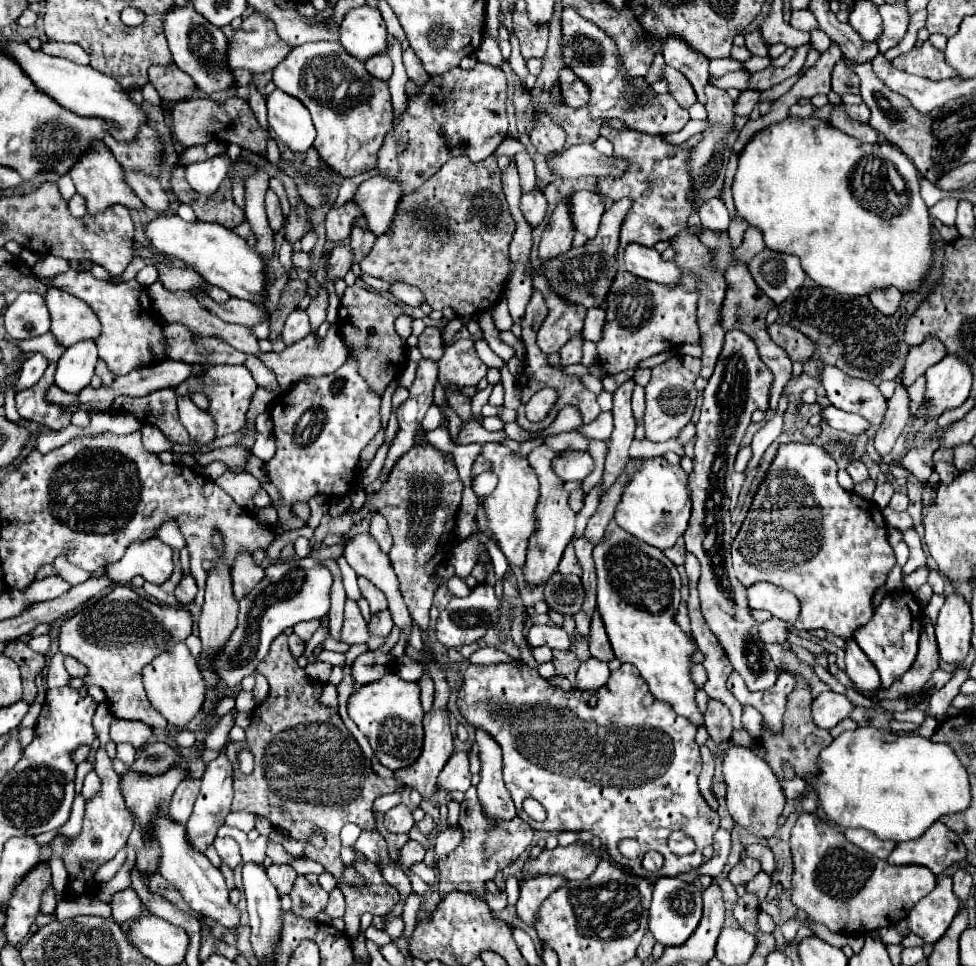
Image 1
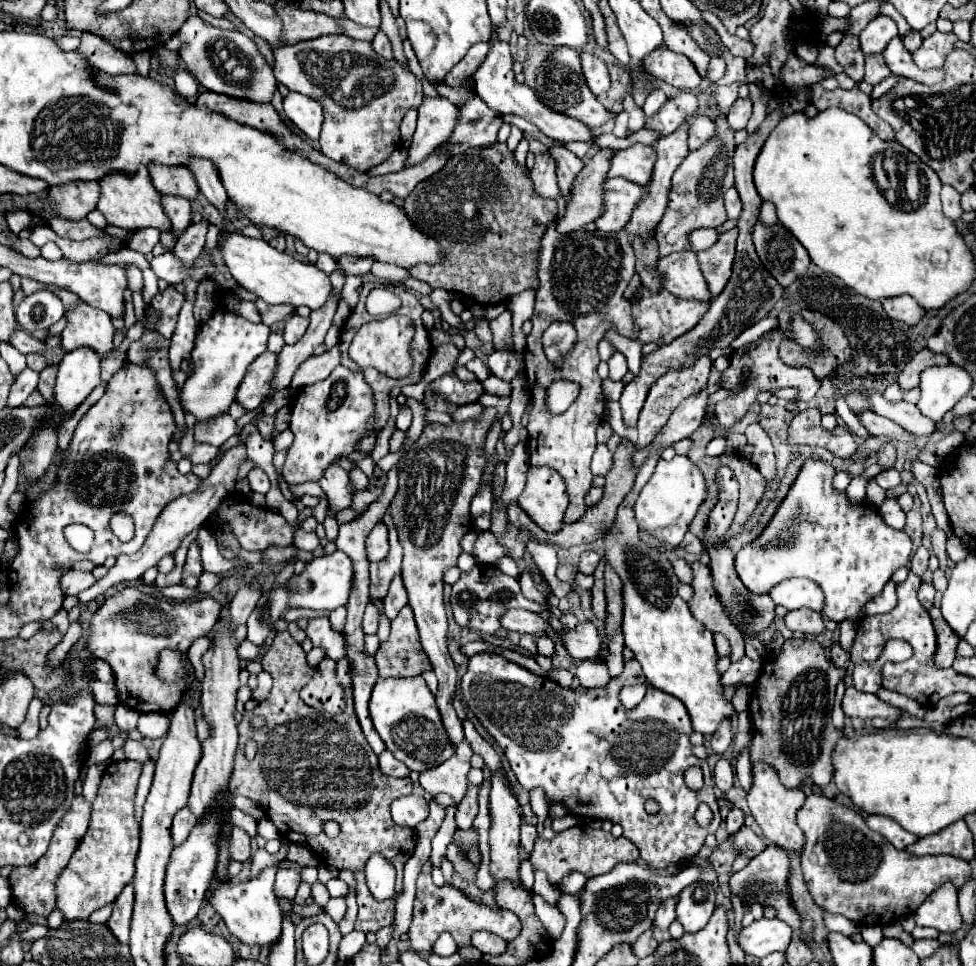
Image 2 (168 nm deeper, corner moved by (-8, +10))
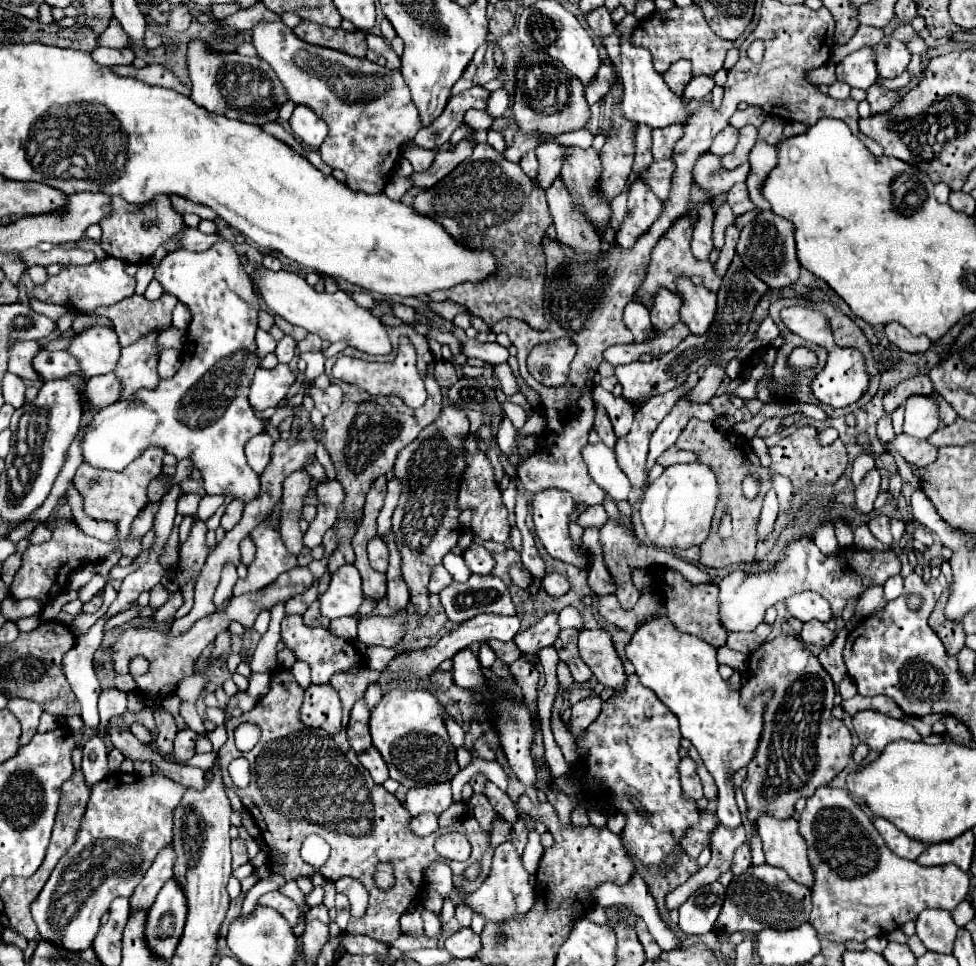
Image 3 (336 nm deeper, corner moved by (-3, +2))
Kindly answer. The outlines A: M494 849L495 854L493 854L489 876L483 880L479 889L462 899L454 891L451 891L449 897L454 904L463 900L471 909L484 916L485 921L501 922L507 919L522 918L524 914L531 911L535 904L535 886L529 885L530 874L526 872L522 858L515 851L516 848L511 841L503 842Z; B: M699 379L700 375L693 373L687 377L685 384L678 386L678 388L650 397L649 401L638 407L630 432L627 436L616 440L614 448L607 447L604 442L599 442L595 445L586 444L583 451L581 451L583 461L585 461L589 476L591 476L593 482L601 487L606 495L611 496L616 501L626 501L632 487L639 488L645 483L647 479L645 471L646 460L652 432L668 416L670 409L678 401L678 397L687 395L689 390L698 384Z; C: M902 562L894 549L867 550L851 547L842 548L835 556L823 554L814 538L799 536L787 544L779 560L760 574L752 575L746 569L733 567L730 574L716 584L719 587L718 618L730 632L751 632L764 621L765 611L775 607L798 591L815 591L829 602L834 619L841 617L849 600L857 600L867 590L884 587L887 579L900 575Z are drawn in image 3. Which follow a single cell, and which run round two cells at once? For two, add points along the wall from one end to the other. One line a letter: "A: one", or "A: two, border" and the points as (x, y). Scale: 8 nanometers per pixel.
A: one
B: two, border (614, 448), (616, 464), (628, 478), (631, 487)
C: one

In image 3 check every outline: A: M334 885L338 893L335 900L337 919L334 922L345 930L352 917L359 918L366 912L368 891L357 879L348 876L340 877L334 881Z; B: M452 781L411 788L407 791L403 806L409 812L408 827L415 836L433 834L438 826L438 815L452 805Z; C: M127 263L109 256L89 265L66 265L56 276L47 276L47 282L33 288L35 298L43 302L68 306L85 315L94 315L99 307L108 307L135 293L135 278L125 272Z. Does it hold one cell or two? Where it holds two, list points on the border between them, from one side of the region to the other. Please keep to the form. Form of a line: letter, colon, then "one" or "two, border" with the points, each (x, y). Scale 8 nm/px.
A: two, border (338, 893), (342, 893), (347, 898), (351, 917)
B: two, border (438, 814), (424, 812), (410, 817)
C: one

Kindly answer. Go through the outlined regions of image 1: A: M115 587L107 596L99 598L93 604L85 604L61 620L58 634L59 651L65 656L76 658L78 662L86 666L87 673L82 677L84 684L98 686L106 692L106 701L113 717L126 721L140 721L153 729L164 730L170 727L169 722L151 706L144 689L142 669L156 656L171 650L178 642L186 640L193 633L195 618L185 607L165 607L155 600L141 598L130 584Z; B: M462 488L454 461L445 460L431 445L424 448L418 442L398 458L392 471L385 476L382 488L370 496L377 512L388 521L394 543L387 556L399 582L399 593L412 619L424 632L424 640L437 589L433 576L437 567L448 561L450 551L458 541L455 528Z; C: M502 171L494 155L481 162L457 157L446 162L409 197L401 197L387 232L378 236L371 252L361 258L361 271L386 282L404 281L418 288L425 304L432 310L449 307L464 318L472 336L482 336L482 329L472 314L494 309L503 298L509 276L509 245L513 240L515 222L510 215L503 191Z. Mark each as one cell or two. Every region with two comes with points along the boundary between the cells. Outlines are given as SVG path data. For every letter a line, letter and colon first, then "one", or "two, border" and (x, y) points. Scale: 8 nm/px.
A: one
B: one
C: one

